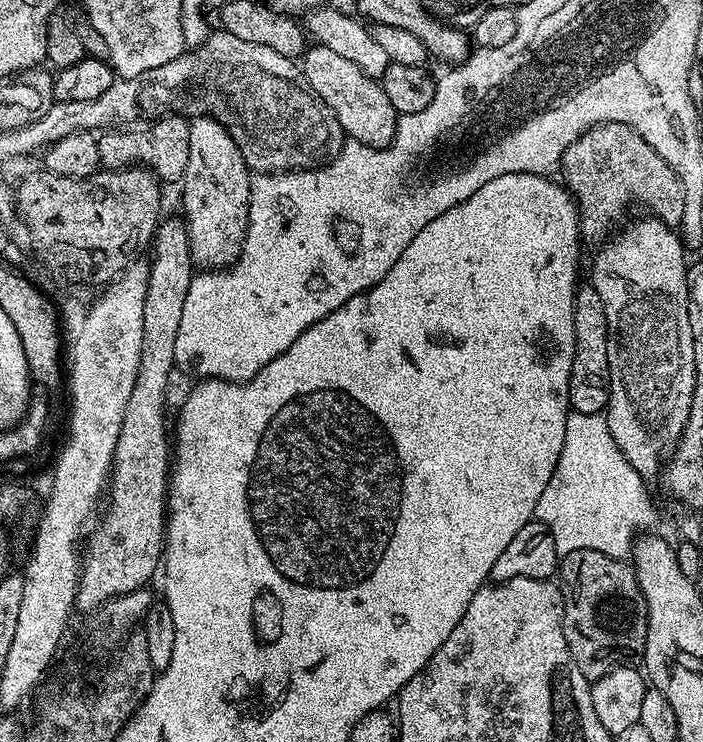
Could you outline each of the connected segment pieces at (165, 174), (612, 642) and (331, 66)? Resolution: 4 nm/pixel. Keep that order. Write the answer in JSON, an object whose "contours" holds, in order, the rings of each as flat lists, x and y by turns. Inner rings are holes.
{"contours":[[[183,115,157,116,145,128,128,128,125,132,104,130,98,136,98,158,104,170,139,166,149,168,161,182,183,181,186,162,190,158,190,123]],[[574,550,573,552,563,553,562,559,558,564,558,580,562,585,564,594,564,633,566,634,566,646,582,674,587,680,594,681,602,678,611,668,619,668,627,665,631,656,639,657,646,646,646,634,648,633,648,611,646,610,646,598,642,594,642,586,638,586,636,570,627,559,610,554,600,554,598,550]],[[312,46,302,57,302,71,304,82,320,97,326,106,338,118,345,137,357,140,371,148,386,148,396,136,396,122,398,113,386,98,386,90,380,80,371,80,354,62,334,54,334,50,326,50,319,46]]]}

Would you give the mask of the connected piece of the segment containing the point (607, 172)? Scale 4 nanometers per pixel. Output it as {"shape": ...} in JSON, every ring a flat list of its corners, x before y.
{"shape":[[609,122,589,127,564,151,558,172,564,175,562,183,576,201,576,210,580,214,580,234,585,241,603,241,609,235,608,227,627,210,628,204,636,203,649,208,647,211,653,217,669,226,679,225,684,213,686,193,682,190,678,174,674,174,672,167,660,157,654,146,650,146,650,142,646,142,646,138,642,138,642,134,638,134,638,130,625,124]]}

